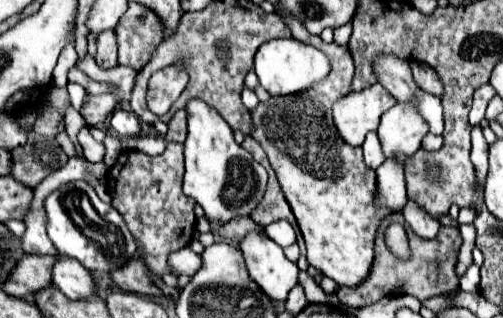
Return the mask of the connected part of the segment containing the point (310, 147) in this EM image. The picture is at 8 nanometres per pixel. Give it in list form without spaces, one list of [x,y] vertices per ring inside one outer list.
[[[283,17],[287,27],[291,29],[293,37],[297,41],[309,43],[317,49],[321,49],[329,61],[331,61],[331,71],[325,81],[319,81],[313,85],[313,89],[305,93],[295,93],[295,95],[285,95],[285,97],[271,97],[267,103],[259,103],[251,111],[251,137],[263,147],[267,153],[267,159],[277,175],[277,181],[281,185],[281,191],[287,197],[287,203],[291,205],[293,215],[297,217],[299,229],[303,233],[305,245],[307,245],[307,261],[315,269],[319,269],[323,275],[331,277],[339,287],[353,287],[359,285],[371,269],[373,263],[373,241],[375,241],[375,231],[379,221],[389,215],[391,209],[379,207],[375,203],[377,195],[377,175],[369,167],[363,165],[363,153],[361,147],[351,147],[341,141],[341,135],[337,133],[337,127],[333,125],[333,115],[331,107],[335,101],[345,97],[345,93],[351,93],[351,79],[353,79],[353,59],[349,55],[347,47],[339,47],[335,43],[323,43],[321,37],[311,35],[301,21],[295,17]]]

